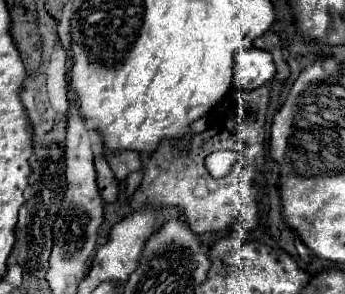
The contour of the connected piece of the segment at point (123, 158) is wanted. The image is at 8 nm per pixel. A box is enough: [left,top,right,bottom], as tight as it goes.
[107,151,143,183]

